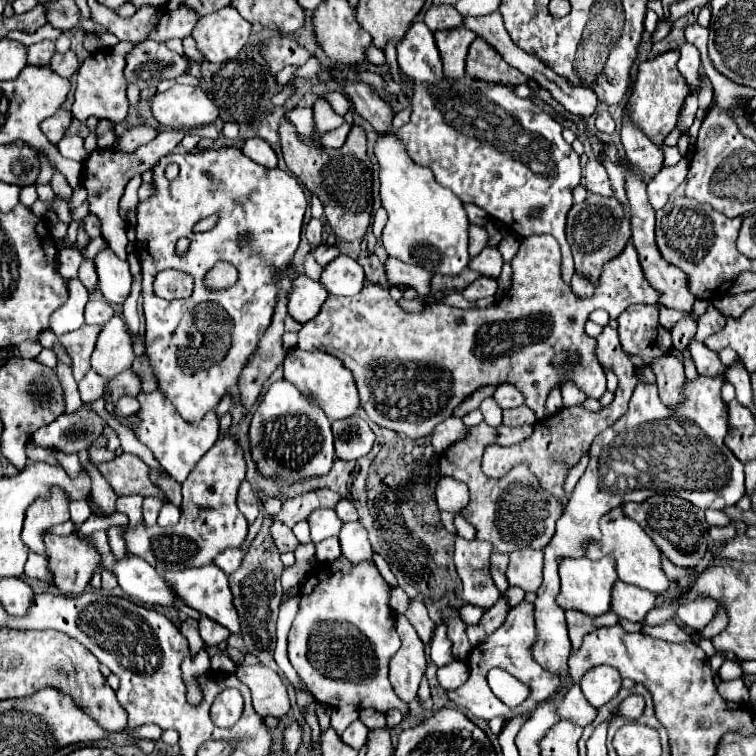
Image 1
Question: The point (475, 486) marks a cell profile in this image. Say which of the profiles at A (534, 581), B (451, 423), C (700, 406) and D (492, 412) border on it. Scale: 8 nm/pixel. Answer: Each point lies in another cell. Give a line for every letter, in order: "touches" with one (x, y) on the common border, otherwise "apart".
A: touches (525, 549)
B: touches (453, 441)
C: touches (554, 528)
D: touches (490, 424)

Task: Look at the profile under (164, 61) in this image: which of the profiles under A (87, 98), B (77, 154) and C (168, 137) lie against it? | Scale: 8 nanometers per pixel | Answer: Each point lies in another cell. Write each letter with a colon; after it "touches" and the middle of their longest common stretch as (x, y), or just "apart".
A: touches (124, 66)
B: apart
C: apart

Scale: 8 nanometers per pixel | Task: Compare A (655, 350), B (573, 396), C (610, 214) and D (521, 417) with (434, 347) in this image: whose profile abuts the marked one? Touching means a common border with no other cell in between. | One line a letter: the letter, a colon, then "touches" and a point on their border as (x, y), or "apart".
A: touches (633, 305)
B: touches (575, 386)
C: touches (609, 261)
D: touches (531, 410)

